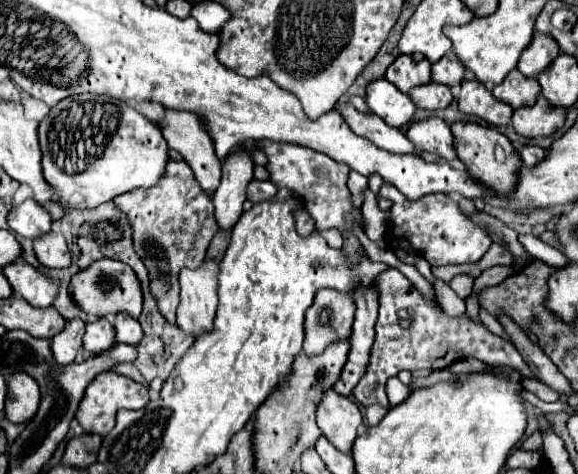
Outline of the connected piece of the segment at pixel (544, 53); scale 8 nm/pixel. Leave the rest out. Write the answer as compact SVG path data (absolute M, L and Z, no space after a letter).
M534 34L532 44L520 56L518 70L528 78L536 78L542 70L546 70L552 64L552 60L558 54L560 48L554 38L548 38L548 34Z

